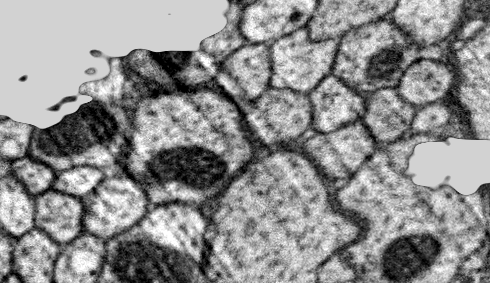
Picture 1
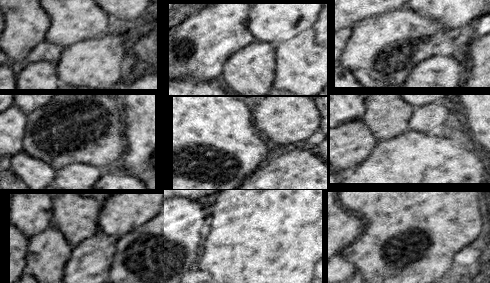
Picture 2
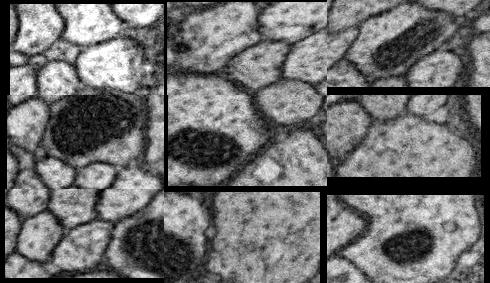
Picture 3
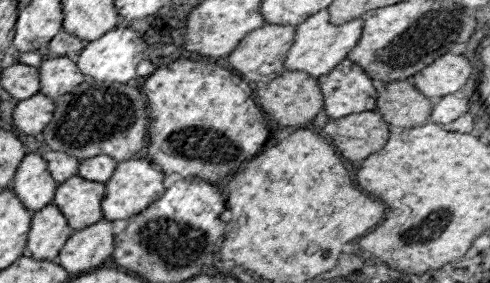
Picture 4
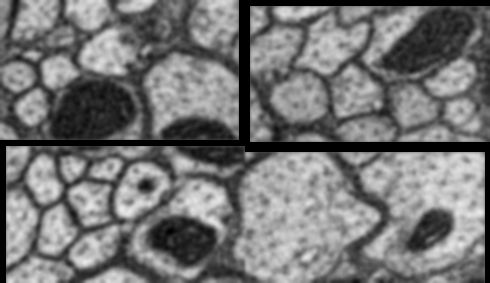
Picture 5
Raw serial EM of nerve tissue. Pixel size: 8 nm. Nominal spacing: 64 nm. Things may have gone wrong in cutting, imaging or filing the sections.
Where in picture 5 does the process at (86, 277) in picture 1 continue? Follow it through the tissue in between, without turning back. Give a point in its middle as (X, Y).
(96, 247)

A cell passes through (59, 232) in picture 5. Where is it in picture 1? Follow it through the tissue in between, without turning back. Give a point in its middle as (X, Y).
(33, 254)

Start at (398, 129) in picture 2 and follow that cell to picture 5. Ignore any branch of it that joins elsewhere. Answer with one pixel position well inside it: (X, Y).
(409, 104)

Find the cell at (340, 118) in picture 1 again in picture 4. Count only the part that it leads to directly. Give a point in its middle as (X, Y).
(346, 90)

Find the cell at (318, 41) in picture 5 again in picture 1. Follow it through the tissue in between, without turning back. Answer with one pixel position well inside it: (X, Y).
(296, 62)

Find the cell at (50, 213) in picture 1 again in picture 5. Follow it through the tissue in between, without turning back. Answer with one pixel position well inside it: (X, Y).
(89, 202)

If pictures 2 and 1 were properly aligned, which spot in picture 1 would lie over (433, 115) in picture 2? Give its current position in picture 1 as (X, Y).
(441, 111)

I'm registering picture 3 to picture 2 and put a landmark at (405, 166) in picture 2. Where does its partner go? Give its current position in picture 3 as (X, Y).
(393, 157)

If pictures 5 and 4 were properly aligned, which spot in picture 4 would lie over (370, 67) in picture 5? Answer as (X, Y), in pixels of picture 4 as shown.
(366, 62)

